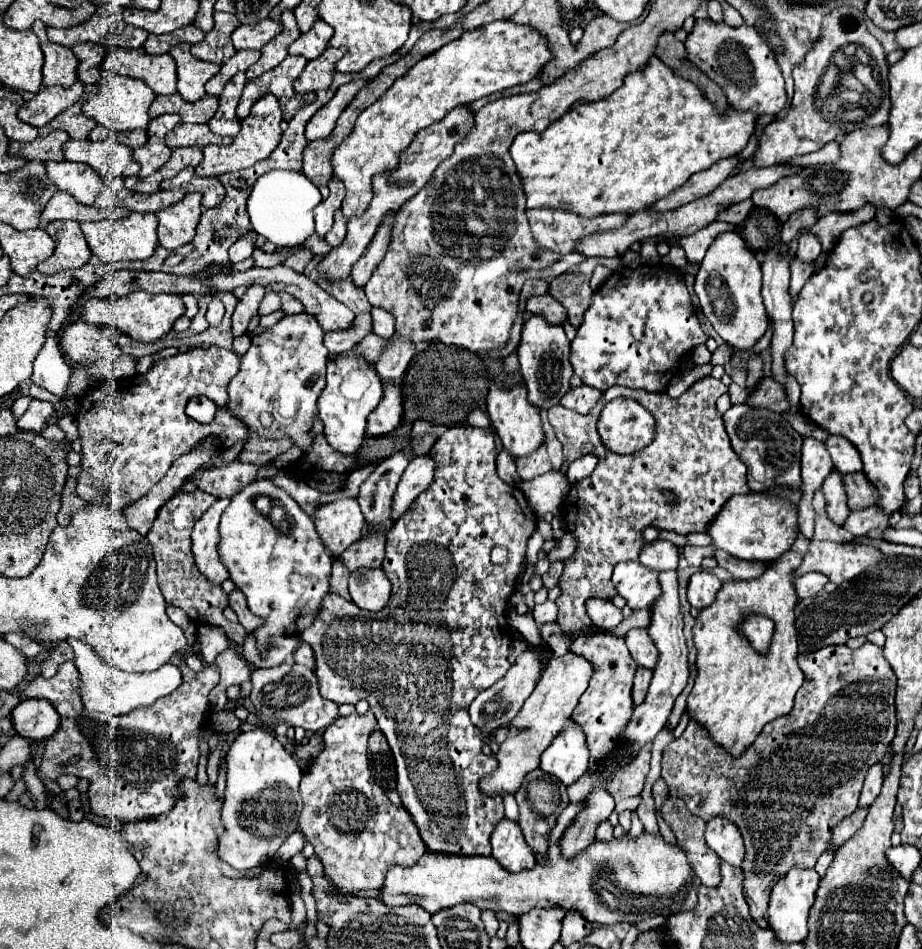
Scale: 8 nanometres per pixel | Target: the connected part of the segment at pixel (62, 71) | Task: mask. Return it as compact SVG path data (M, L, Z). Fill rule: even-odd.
M35 21L33 27L35 35L39 37L39 45L45 55L45 65L43 65L43 85L61 85L69 89L77 81L77 63L79 59L69 47L51 43L45 35L45 25L41 21Z

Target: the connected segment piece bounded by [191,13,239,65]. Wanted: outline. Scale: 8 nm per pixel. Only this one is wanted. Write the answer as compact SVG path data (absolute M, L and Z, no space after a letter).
M215 13L215 27L205 35L201 43L191 47L191 55L201 61L211 61L223 65L229 57L235 55L235 47L231 45L231 33L239 27L235 15Z

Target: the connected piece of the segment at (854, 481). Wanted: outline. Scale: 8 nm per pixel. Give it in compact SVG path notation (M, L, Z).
M863 471L843 475L843 481L845 481L845 491L847 491L847 497L849 497L849 509L851 511L861 511L861 509L877 505L879 491L867 479L867 475Z

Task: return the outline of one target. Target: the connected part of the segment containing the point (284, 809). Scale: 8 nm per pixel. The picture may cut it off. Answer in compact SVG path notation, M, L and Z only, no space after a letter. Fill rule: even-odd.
M253 729L239 733L239 737L231 743L227 751L227 787L225 787L225 803L223 803L223 825L225 835L221 835L219 843L219 857L229 863L231 867L245 871L267 863L281 843L297 829L299 813L301 813L301 795L299 795L299 781L301 781L301 767L297 759L285 751L279 739L265 731Z

